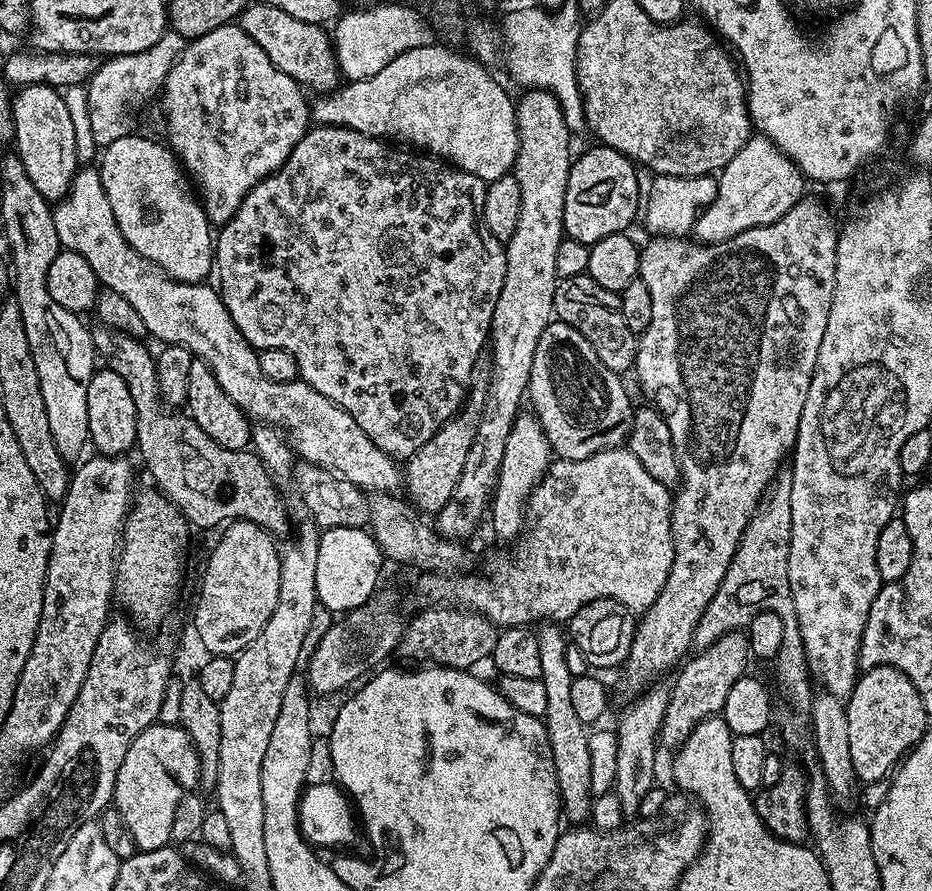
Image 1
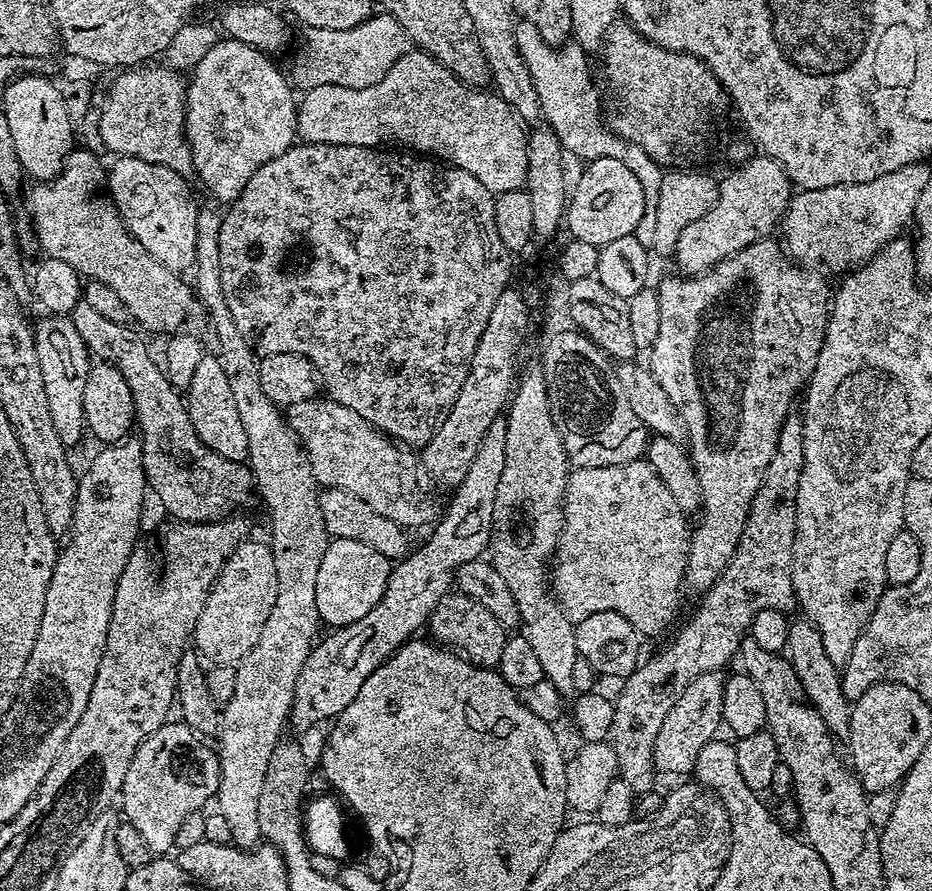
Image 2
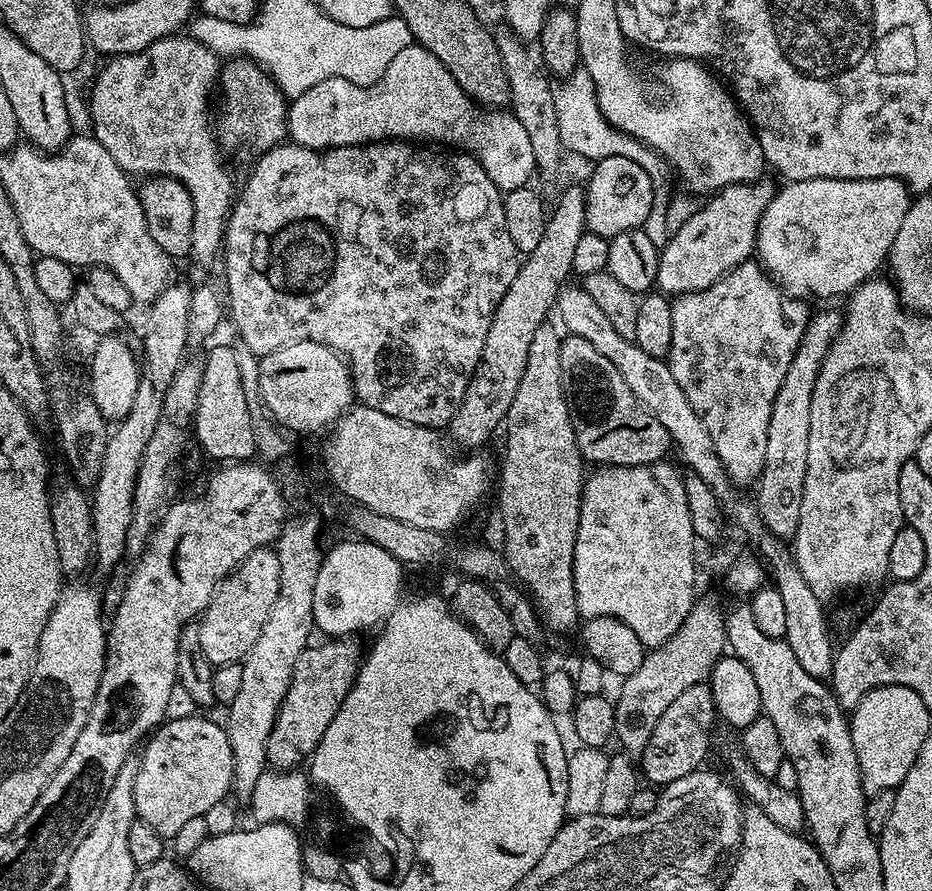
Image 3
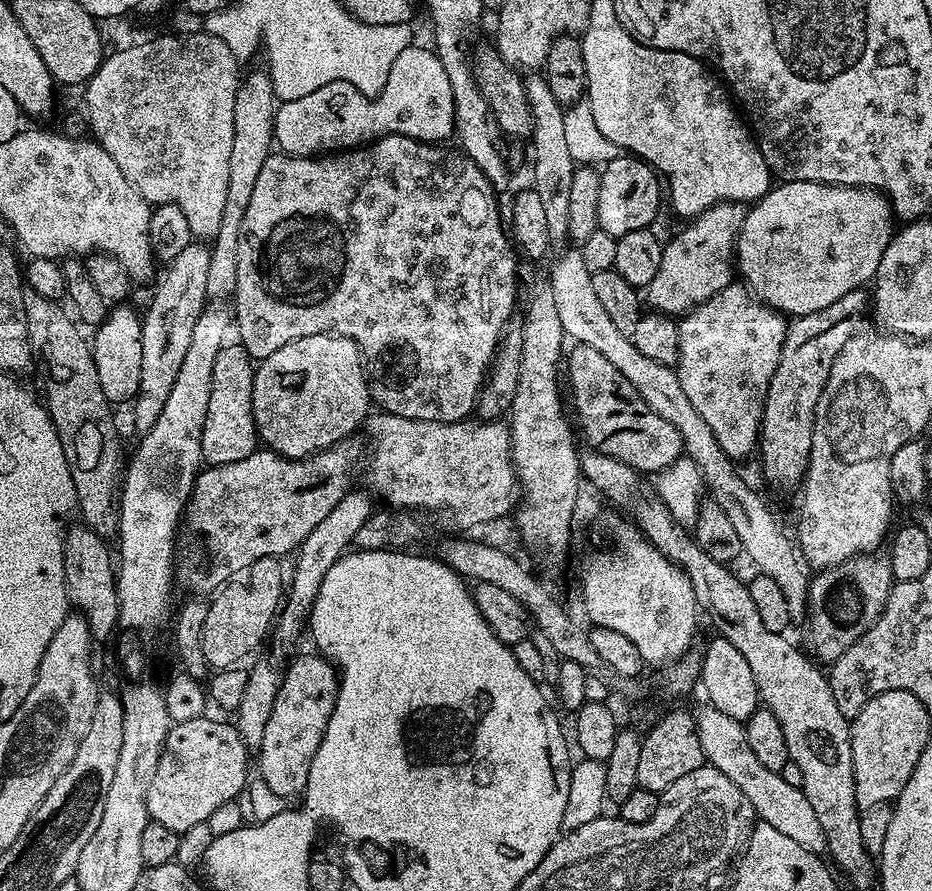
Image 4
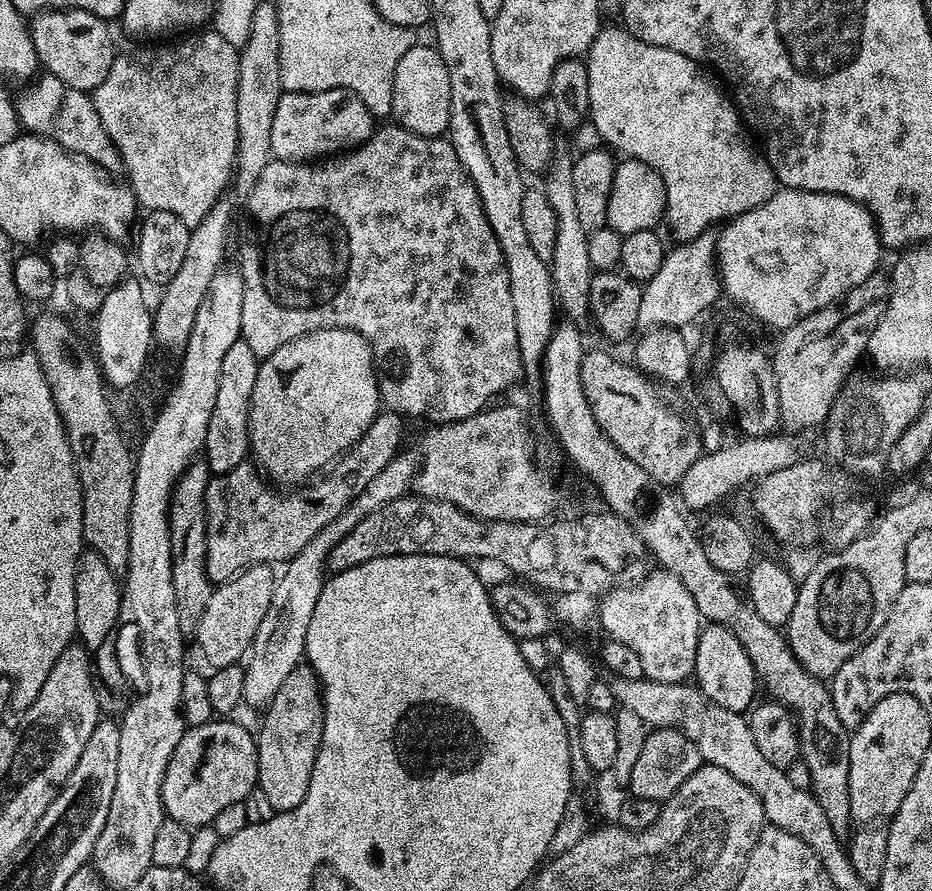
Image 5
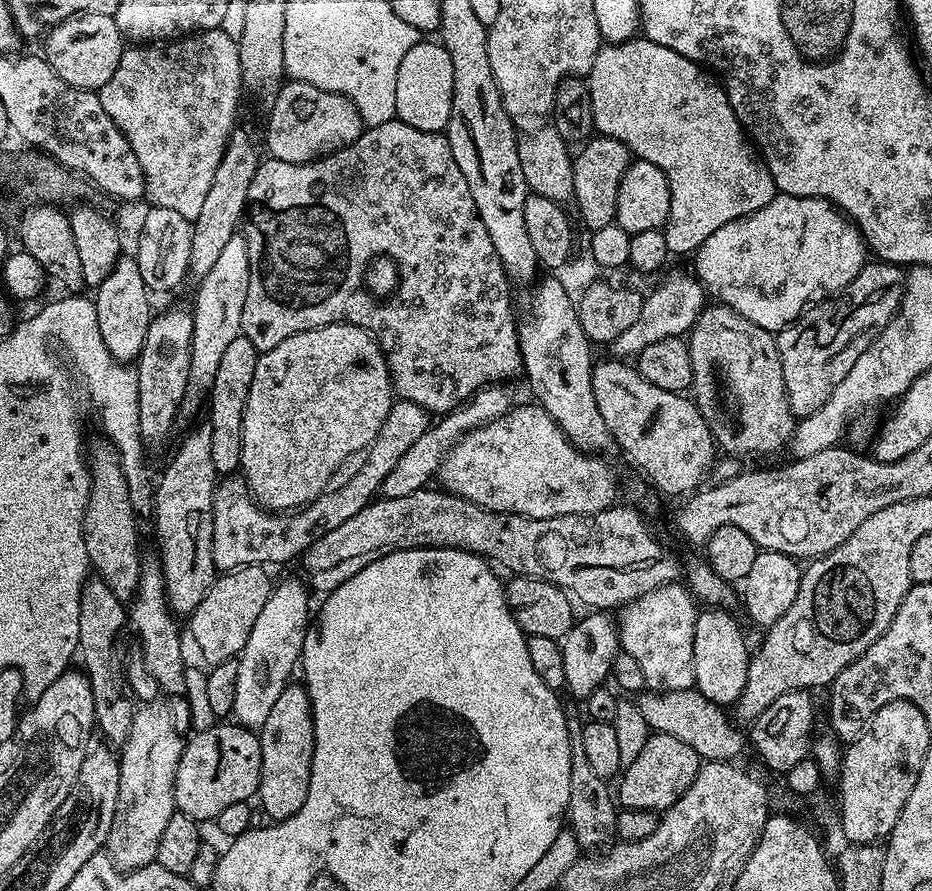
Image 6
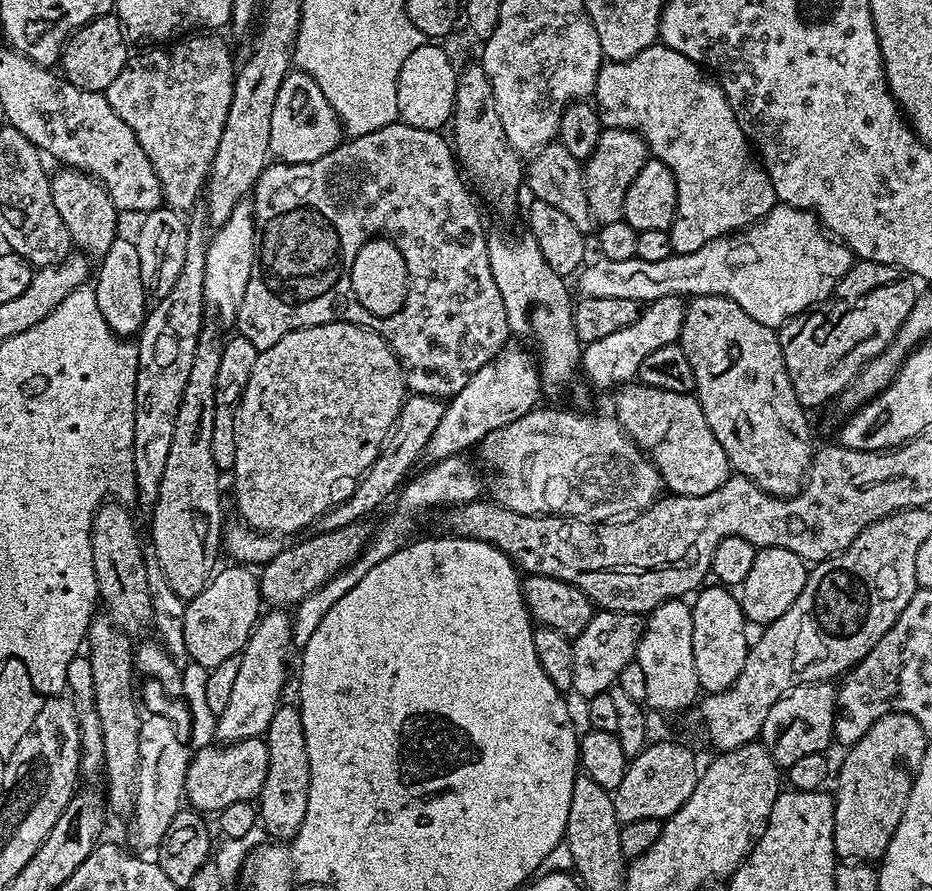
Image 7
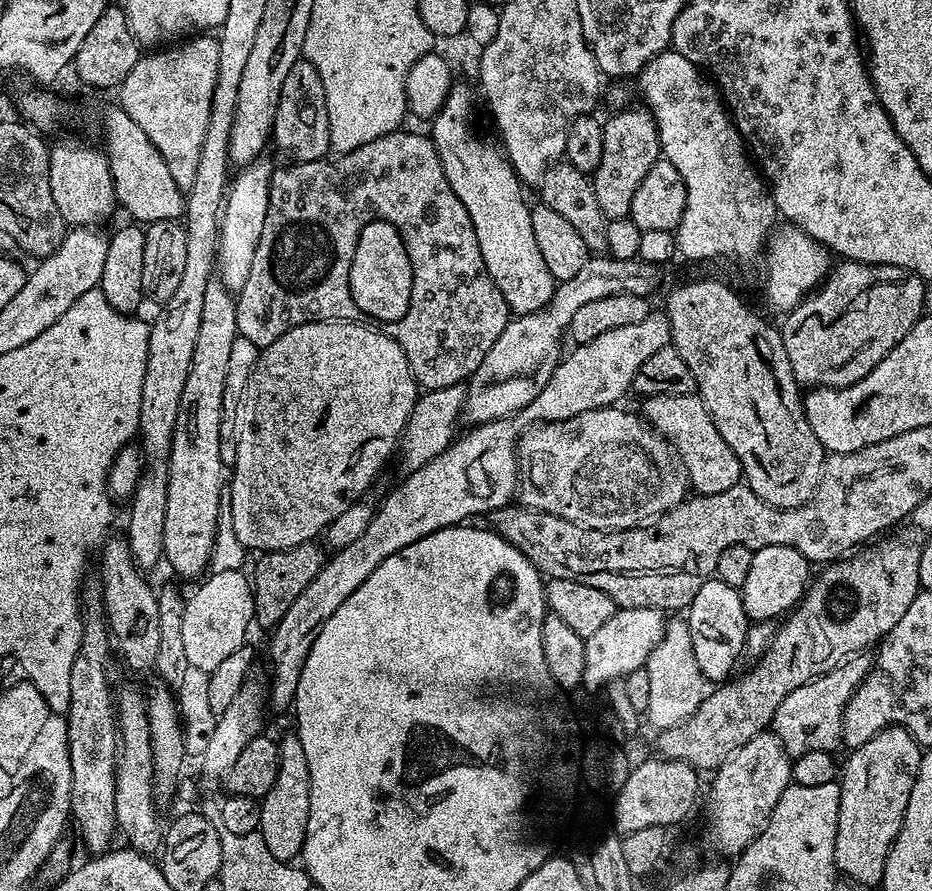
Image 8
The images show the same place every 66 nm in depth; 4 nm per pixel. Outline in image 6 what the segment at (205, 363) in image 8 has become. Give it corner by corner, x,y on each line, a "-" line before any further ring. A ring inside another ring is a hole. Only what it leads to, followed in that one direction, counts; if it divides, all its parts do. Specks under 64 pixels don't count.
204,422
181,438
160,481
154,484
156,540
160,543
158,561
164,573
168,604
180,618
191,617
218,575
214,562
214,490
217,483
218,473
210,459
210,426

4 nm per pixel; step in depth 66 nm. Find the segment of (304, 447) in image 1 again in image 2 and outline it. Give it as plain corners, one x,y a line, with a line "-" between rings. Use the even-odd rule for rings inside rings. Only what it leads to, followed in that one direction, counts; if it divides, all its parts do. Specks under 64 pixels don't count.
77,147
68,156
64,169
57,176
35,185
37,188
32,192
31,215
34,217
39,245
45,248
48,256
70,262
70,266
74,266
81,277
106,282
112,290
117,291
122,302
126,302
132,320
141,329
149,328
152,332
164,332
163,334
175,333
183,325
180,323
192,312
193,289
188,284
188,288
184,285
184,280
180,277
183,275
166,267
152,256
150,250
146,250
146,246
142,246
138,238
132,236
132,231
120,216
115,201
106,191
106,168
105,165
100,165
96,155
95,151
87,147
-
331,398
320,399
299,400
286,408
287,419
309,456
317,485
324,488
342,488
358,494
358,498
362,498
366,506
378,510
382,518
390,518
396,524
401,524
405,530
420,528
423,524
431,525
437,519
438,508
436,510
435,498
424,489
424,484
420,481
422,468
418,463
417,453
415,456
411,447
393,440
385,432
379,432
366,418
362,418
362,414
354,414
350,406
342,406

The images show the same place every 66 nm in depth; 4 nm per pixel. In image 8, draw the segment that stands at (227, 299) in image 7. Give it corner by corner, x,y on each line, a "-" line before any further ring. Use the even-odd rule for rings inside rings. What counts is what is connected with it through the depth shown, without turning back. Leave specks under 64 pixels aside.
261,154
249,164
243,165
240,172
231,177
220,214
220,240
216,243
215,271
224,287
238,294
250,278
250,265
254,263
254,250
258,238
262,238
262,226
266,222
266,210
270,206
270,182
274,164

